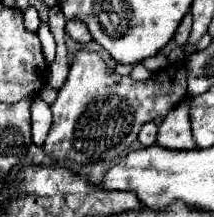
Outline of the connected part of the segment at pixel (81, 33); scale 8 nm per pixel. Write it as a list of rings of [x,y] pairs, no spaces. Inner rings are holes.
[[[67,21],[67,27],[65,27],[65,31],[67,31],[67,35],[73,39],[73,41],[77,41],[77,43],[91,43],[93,41],[93,37],[89,35],[89,29],[85,27],[85,23],[81,23],[81,21]]]

